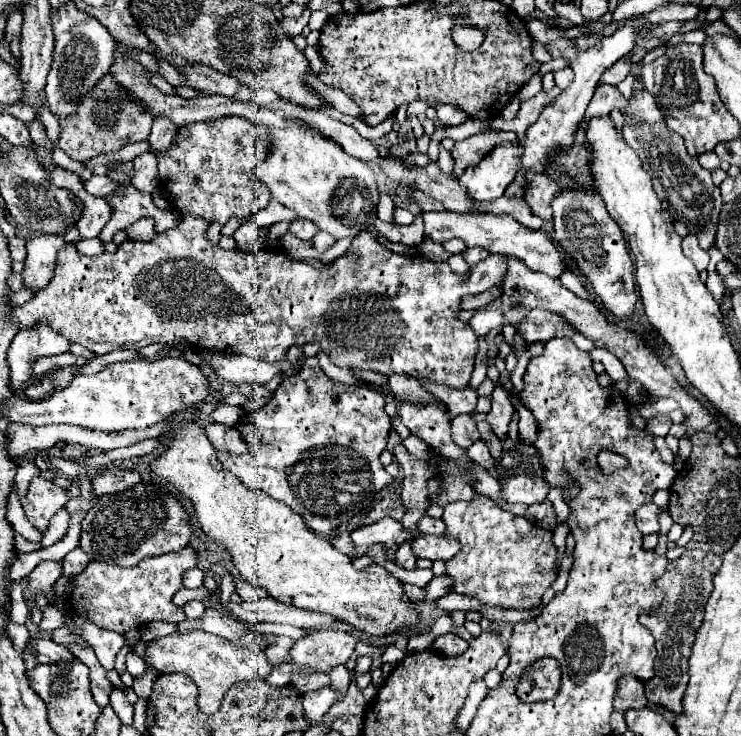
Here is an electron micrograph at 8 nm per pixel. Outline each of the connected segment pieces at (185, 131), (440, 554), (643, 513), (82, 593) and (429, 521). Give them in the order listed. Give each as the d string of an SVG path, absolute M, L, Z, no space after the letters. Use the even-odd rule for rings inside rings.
M228 116L224 120L208 120L198 124L188 124L184 128L178 128L176 140L172 142L172 148L168 154L158 154L158 178L164 186L164 190L172 196L174 206L180 214L198 216L208 222L226 224L230 218L248 220L252 214L256 214L260 208L264 208L270 200L268 186L254 176L254 168L268 156L270 150L270 132L266 126L254 124L252 120Z
M426 536L426 538L416 538L412 542L412 552L418 558L428 558L428 560L448 560L458 550L460 550L460 544L444 536Z
M652 502L642 504L642 506L636 510L636 524L638 524L638 528L640 528L644 534L650 534L650 532L654 532L654 530L660 530L658 518L656 518L658 512L660 512L660 508L658 508L656 504L652 504Z
M186 546L178 552L170 552L164 556L140 560L140 564L132 568L110 566L104 562L90 562L80 574L74 576L72 600L68 598L68 606L74 614L92 622L98 628L114 630L118 634L126 634L130 630L140 630L150 622L182 622L186 614L172 602L172 596L184 588L182 576L188 568L198 566L198 552L192 546ZM88 608L94 608L90 612Z
M422 516L418 520L418 528L424 534L442 534L444 532L444 522L442 518L432 518L432 516Z

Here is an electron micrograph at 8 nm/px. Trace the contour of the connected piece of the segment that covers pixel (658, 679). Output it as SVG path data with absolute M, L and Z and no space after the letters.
M686 550L680 558L668 562L664 576L658 580L664 592L664 604L650 616L642 616L642 624L648 626L656 638L656 676L646 682L646 696L650 702L680 712L682 696L688 682L688 656L694 644L694 634L704 618L704 604L712 592L712 576L720 568L720 556L704 550Z

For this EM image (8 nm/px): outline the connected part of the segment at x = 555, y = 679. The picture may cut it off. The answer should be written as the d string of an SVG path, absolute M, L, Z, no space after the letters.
M552 658L538 660L524 670L524 676L518 684L518 694L522 700L548 700L558 694L560 688L560 666Z

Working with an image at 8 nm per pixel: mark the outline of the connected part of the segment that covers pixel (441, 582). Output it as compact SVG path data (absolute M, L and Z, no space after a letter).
M435 576L425 587L426 599L424 602L432 602L452 591L452 579L449 576Z

